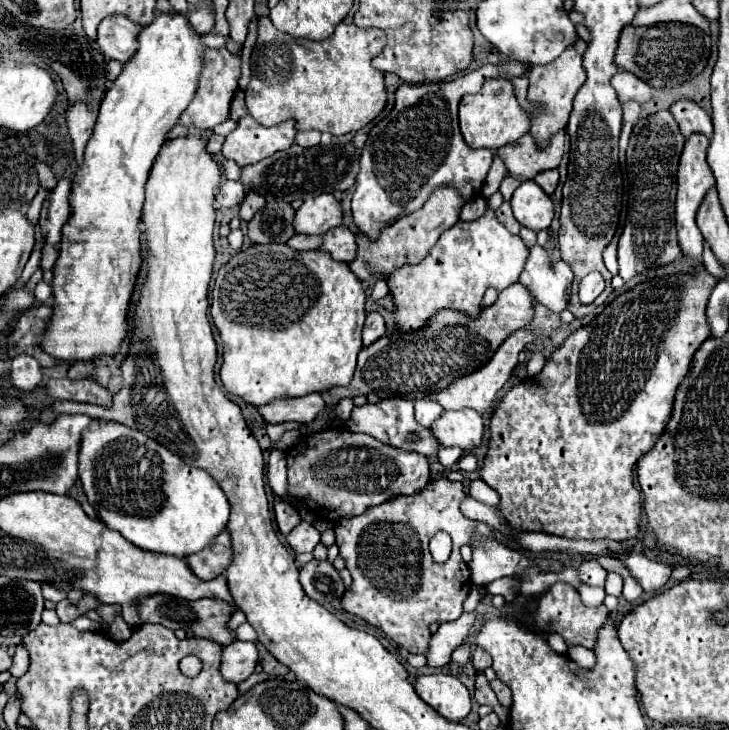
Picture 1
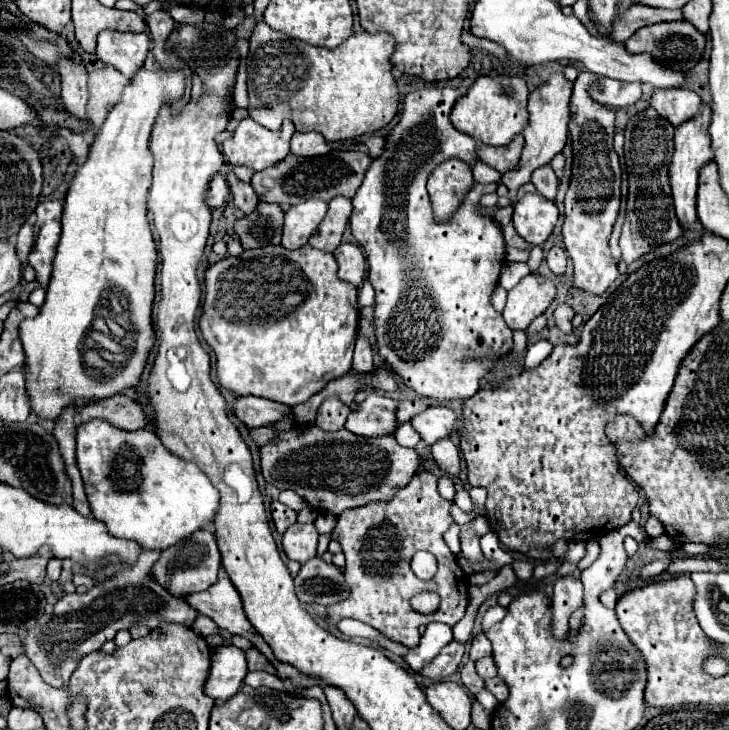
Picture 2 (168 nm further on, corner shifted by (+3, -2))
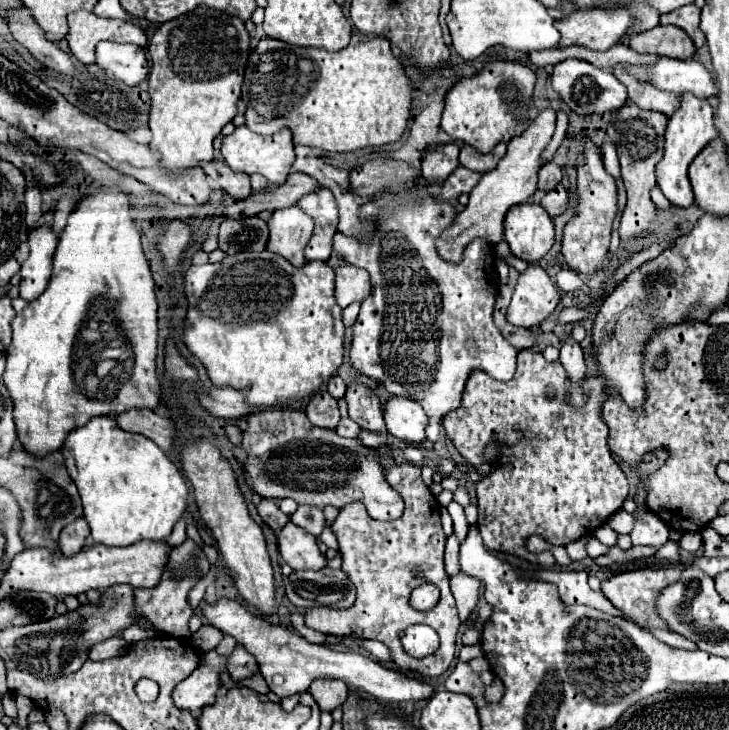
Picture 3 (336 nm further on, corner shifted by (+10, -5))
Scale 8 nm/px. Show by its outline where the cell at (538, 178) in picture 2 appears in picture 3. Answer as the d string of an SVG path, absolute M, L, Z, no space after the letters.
M546 162L538 172L538 190L554 190L556 184L562 180L562 168L554 162Z

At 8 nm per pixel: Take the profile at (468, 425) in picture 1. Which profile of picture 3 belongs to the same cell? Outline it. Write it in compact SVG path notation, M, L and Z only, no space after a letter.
M390 398L384 408L384 420L388 432L400 440L412 444L422 444L426 440L424 430L428 426L428 416L422 406L410 398Z

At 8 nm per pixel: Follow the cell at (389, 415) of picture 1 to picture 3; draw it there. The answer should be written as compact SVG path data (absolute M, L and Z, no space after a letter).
M342 418L340 424L336 426L336 432L344 438L358 438L358 434L362 432L362 428L352 420L352 418Z

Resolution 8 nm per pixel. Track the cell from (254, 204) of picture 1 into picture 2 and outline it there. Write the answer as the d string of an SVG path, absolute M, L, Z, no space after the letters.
M231 171L227 173L227 185L229 185L231 195L233 195L233 205L235 205L239 211L243 211L245 215L247 215L247 213L253 213L255 207L257 207L257 203L259 203L253 187L251 187L249 183L243 183L241 179L237 179Z

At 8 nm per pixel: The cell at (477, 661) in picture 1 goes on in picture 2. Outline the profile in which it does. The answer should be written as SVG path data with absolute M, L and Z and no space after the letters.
M479 633L479 635L473 639L473 643L471 643L471 651L469 651L469 653L471 653L471 659L473 659L473 661L491 655L491 641L487 639L485 633Z

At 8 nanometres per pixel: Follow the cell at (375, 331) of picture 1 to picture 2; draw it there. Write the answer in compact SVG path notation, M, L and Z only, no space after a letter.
M359 337L355 343L355 355L353 355L353 371L355 373L371 373L373 371L373 351L367 339Z

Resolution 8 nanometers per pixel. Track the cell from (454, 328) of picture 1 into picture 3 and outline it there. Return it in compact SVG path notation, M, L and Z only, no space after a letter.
M528 266L528 270L522 272L518 278L516 290L512 294L512 302L506 310L506 320L520 328L534 328L558 306L558 302L560 302L560 294L552 284L552 280L548 278L548 274L540 266Z

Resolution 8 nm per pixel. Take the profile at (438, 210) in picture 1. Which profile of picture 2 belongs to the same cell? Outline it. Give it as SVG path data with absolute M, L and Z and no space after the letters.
M447 159L441 163L427 181L427 191L433 203L435 219L445 221L465 199L465 193L473 185L471 167L461 159Z

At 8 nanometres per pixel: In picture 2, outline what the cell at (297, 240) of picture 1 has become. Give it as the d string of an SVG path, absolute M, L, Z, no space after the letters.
M337 195L327 205L327 215L321 221L321 225L317 227L317 231L311 235L309 245L315 247L315 249L333 253L341 243L343 231L345 231L347 221L349 221L349 217L353 213L353 203L348 198Z

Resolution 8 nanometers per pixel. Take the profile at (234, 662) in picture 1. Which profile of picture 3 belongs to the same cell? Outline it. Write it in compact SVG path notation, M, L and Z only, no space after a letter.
M216 650L204 652L204 664L200 664L186 680L174 688L174 704L190 712L210 706L220 690L222 670L226 670L226 656L218 654Z

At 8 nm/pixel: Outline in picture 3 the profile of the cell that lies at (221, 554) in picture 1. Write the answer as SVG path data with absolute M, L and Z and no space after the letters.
M186 538L180 546L174 546L168 552L168 560L166 560L166 566L162 570L162 578L160 578L158 586L138 588L134 592L136 614L140 618L148 618L158 632L170 634L170 636L180 638L180 640L190 638L192 632L188 628L188 620L194 616L194 610L188 604L188 592L200 582L200 578L204 578L208 574L208 570L210 570L210 562L208 562L204 550L192 538Z

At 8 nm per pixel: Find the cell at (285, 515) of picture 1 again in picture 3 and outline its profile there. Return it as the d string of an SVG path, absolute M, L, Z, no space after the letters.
M262 500L262 502L258 504L258 514L260 514L260 518L262 518L274 532L282 530L284 524L290 520L290 518L278 508L278 502L276 502L276 500Z

